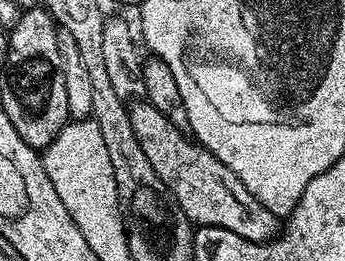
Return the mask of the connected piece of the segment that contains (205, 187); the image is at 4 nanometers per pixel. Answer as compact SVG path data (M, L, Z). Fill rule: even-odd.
M144 99L129 105L129 118L147 159L151 159L151 167L155 167L155 175L163 179L183 215L187 215L194 226L219 227L260 245L272 241L282 232L282 222L267 211L267 207L247 191L247 187L243 187L243 179L231 171L228 160L216 157L206 146L190 139L183 130L175 127L175 123L171 123L171 119L167 119L167 115Z

